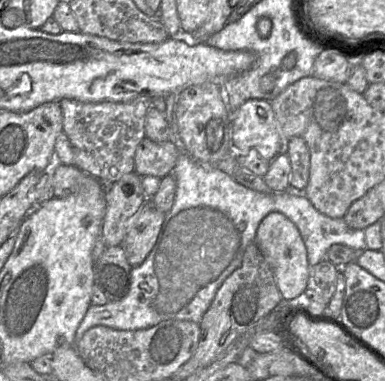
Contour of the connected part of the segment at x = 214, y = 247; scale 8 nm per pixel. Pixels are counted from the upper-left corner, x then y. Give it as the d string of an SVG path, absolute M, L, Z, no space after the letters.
M170 93L164 97L166 108L163 113L169 127L168 141L174 143L179 149L175 167L171 172L176 181L173 205L165 214L156 243L149 255L142 264L132 267L127 295L120 301L108 301L105 305L91 304L76 330L74 347L84 333L94 326L133 331L147 329L167 320L186 320L199 324L222 283L241 265L247 246L255 243L260 222L271 212L283 214L296 226L306 247L310 267L325 260L327 251L333 244L345 245L355 251L366 249L364 230L351 229L343 218L334 219L320 213L304 194L257 192L239 184L228 174L214 168L213 164L203 164L194 160L182 147L179 138L175 117L177 98L178 93Z

